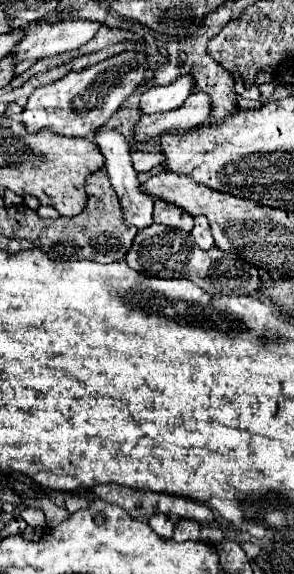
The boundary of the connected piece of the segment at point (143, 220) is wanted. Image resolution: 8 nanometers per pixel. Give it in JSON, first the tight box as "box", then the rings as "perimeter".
{"box":[95,131,153,229],"perimeter":[[[99,131],[95,137],[97,145],[101,147],[101,153],[105,155],[105,171],[111,177],[111,185],[119,197],[121,203],[121,211],[123,211],[123,219],[129,225],[135,225],[137,229],[145,229],[153,223],[153,199],[149,195],[145,195],[139,189],[139,181],[137,181],[137,173],[131,165],[131,157],[129,157],[129,145],[125,141],[125,137],[119,131]]]}

